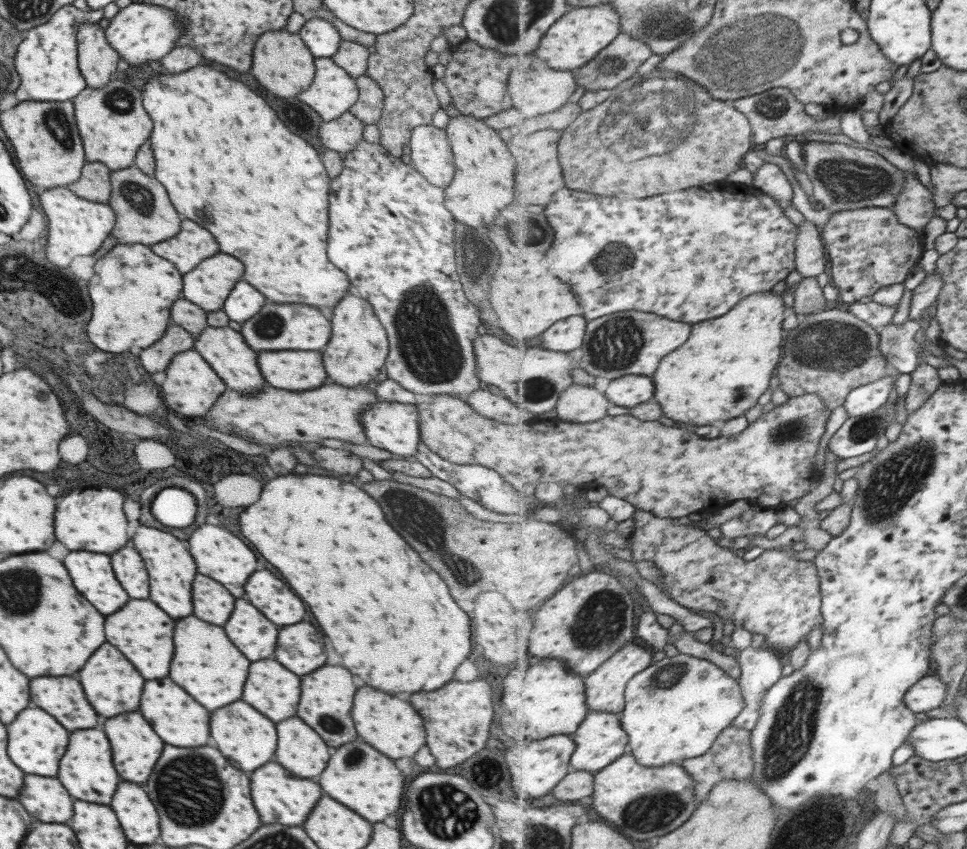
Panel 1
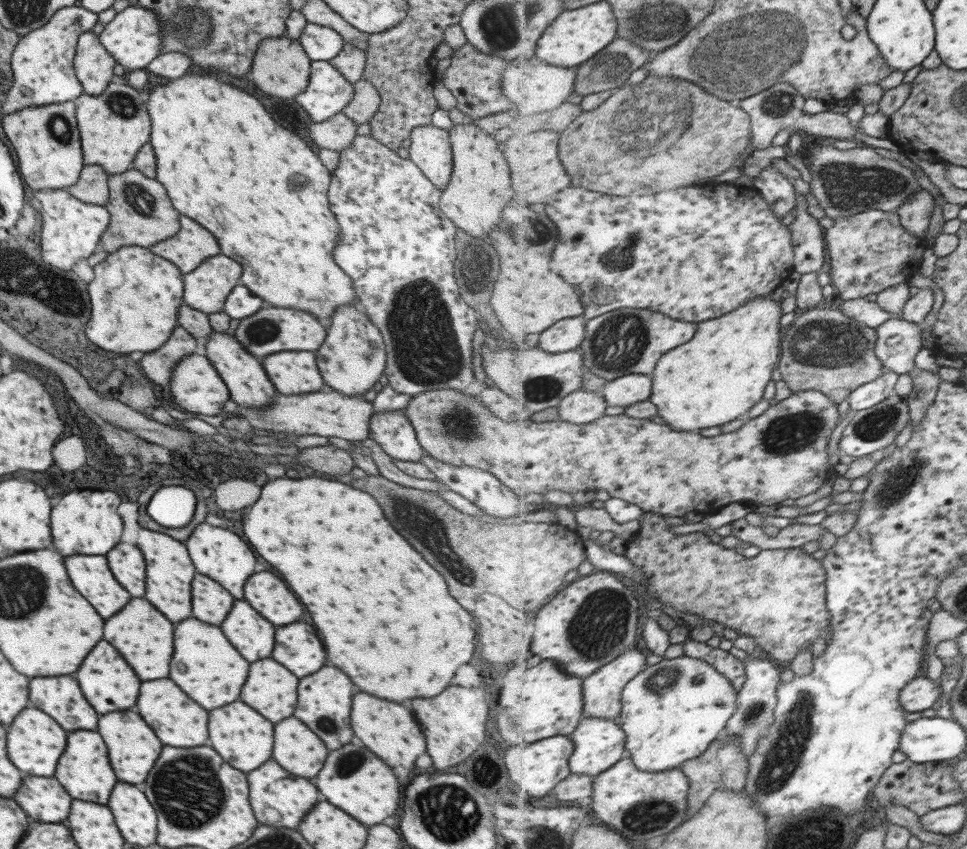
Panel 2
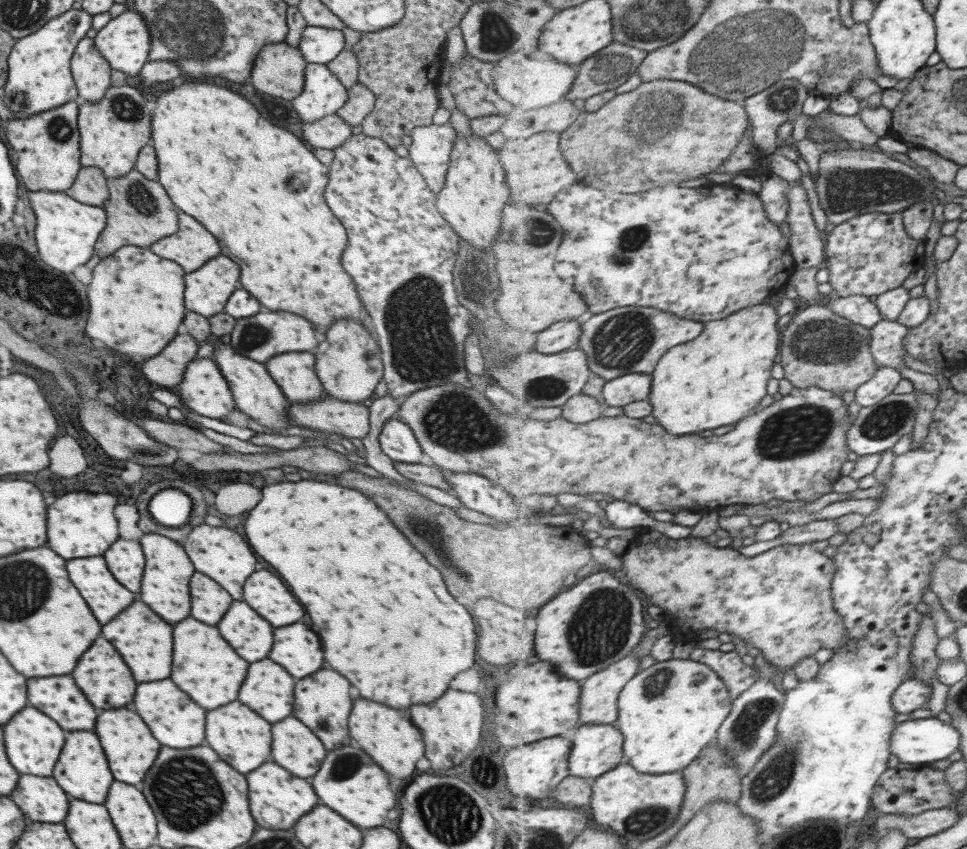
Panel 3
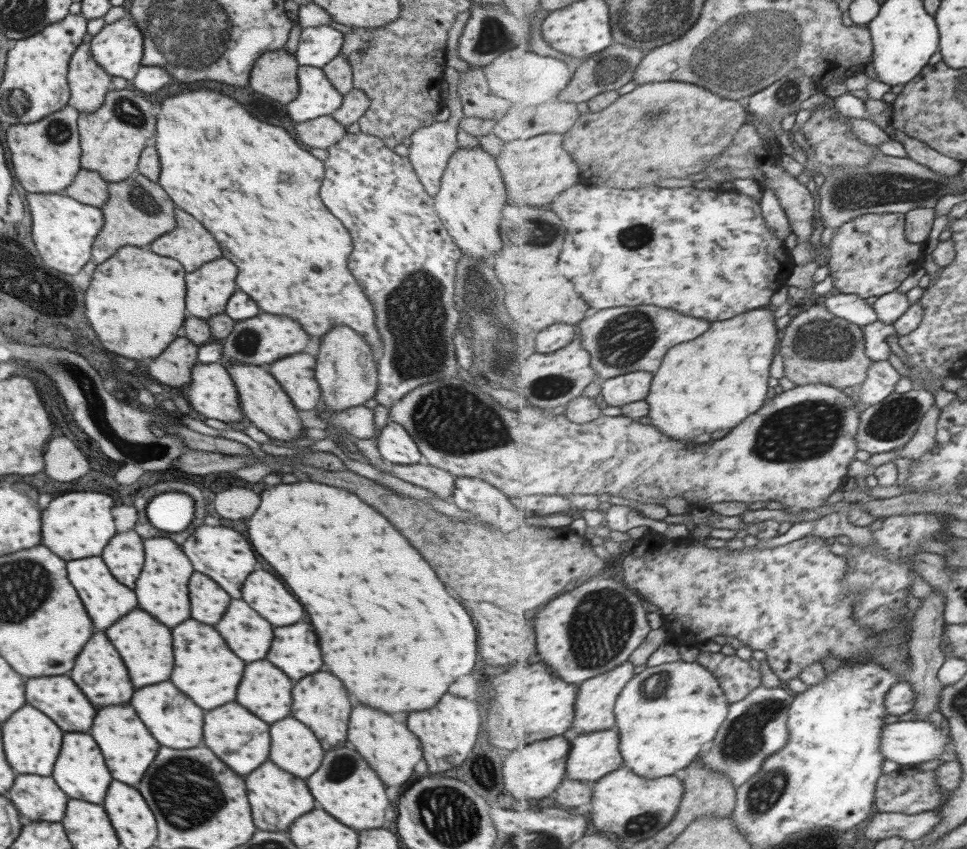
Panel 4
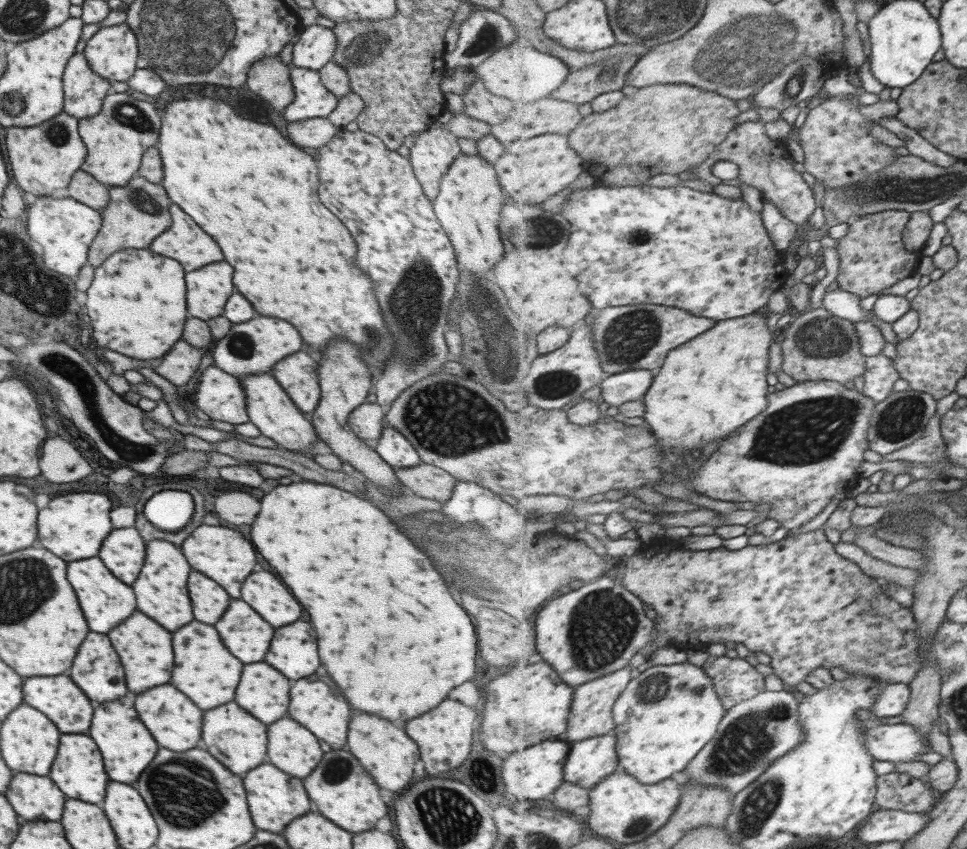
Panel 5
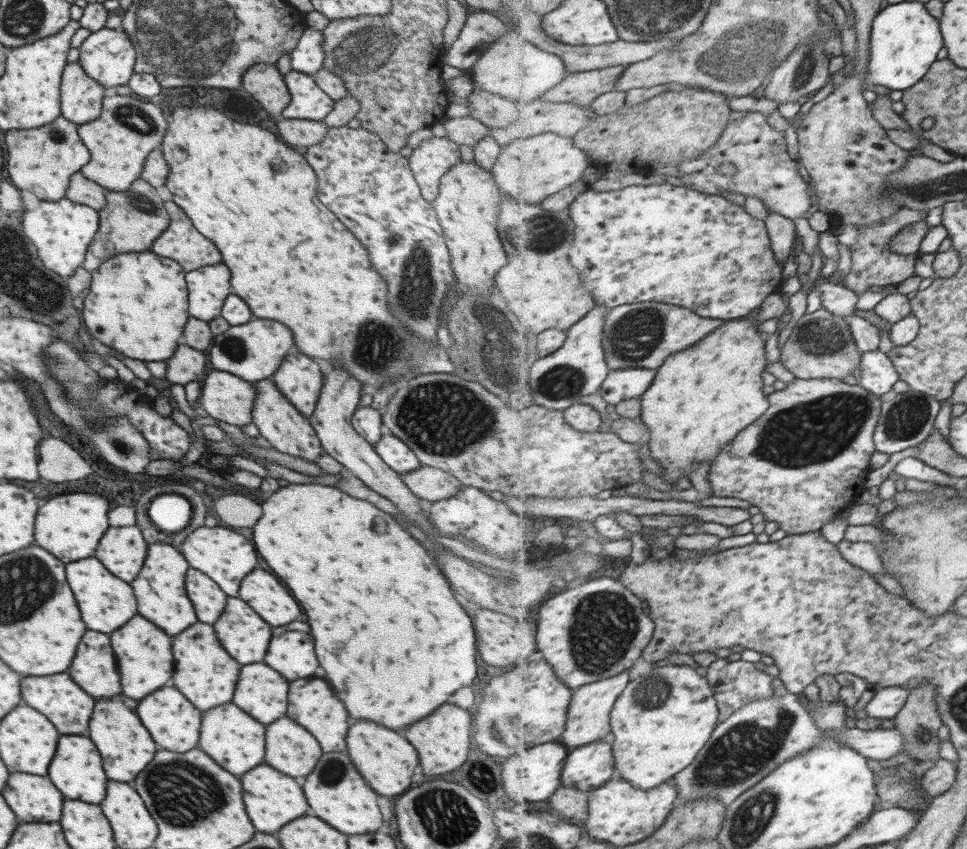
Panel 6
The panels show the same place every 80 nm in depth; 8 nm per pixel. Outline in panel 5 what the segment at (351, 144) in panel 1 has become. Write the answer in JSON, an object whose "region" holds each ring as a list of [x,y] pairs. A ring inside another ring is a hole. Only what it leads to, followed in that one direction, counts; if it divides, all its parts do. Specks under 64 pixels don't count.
{"region":[[[310,118],[287,123],[287,138],[297,147],[319,148],[338,131],[326,118]]]}

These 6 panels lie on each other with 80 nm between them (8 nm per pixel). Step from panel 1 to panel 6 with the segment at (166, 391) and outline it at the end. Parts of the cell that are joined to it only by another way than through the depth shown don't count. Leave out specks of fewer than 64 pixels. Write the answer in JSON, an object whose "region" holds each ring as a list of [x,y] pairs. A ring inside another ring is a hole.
{"region":[[[209,370],[202,380],[198,398],[207,416],[238,427],[251,422],[254,386],[219,370]]]}

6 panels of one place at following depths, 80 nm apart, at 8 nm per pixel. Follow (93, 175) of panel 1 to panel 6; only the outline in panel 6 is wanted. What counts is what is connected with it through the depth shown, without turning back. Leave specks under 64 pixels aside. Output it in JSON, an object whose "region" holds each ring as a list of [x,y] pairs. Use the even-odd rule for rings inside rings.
{"region":[[[79,171],[70,176],[64,197],[98,211],[105,206],[106,191],[96,182],[85,178]]]}

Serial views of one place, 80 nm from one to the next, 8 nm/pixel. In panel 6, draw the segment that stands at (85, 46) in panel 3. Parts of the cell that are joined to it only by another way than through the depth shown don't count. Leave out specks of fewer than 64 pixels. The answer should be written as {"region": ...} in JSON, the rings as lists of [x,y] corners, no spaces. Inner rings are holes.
{"region":[[[68,62],[63,67],[60,78],[60,115],[76,125],[93,121],[101,111],[104,88],[94,81],[77,62]]]}

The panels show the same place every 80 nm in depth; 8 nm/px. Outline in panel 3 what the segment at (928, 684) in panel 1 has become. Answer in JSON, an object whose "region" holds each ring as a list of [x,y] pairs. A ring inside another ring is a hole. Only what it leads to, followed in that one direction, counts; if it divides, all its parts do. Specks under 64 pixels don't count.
{"region":[[[913,678],[899,686],[892,698],[892,703],[898,713],[909,714],[926,707],[929,698],[931,698],[931,685]]]}

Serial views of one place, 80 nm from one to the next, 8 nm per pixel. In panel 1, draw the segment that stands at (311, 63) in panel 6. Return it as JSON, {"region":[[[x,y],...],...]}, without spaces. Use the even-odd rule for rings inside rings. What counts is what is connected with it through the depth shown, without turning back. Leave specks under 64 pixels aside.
{"region":[[[307,17],[297,33],[315,59],[335,54],[341,42],[337,29],[319,17]]]}

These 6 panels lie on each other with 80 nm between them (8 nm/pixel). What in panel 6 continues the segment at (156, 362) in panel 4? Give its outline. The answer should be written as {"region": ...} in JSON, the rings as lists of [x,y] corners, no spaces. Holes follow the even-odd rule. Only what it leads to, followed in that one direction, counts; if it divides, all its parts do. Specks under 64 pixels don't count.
{"region":[[[177,346],[167,364],[164,380],[171,384],[187,384],[191,380],[202,380],[205,356],[189,346]]]}

